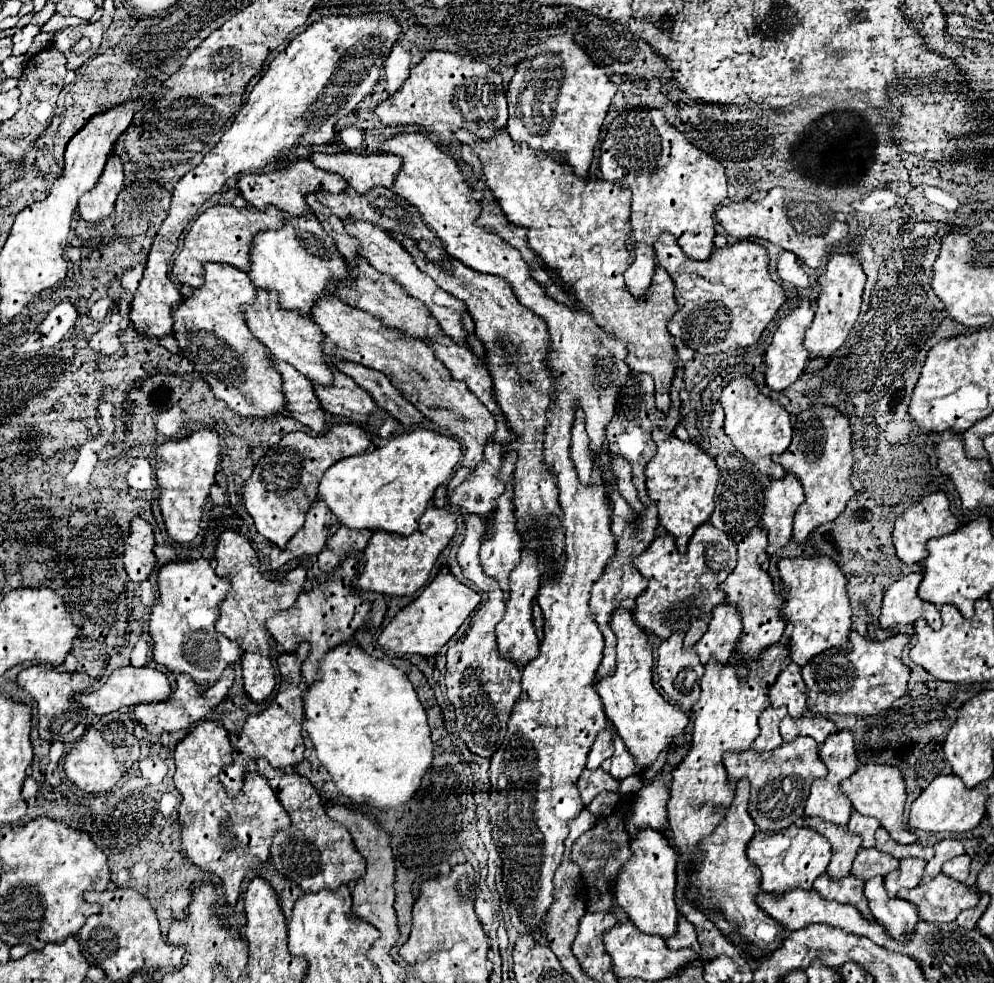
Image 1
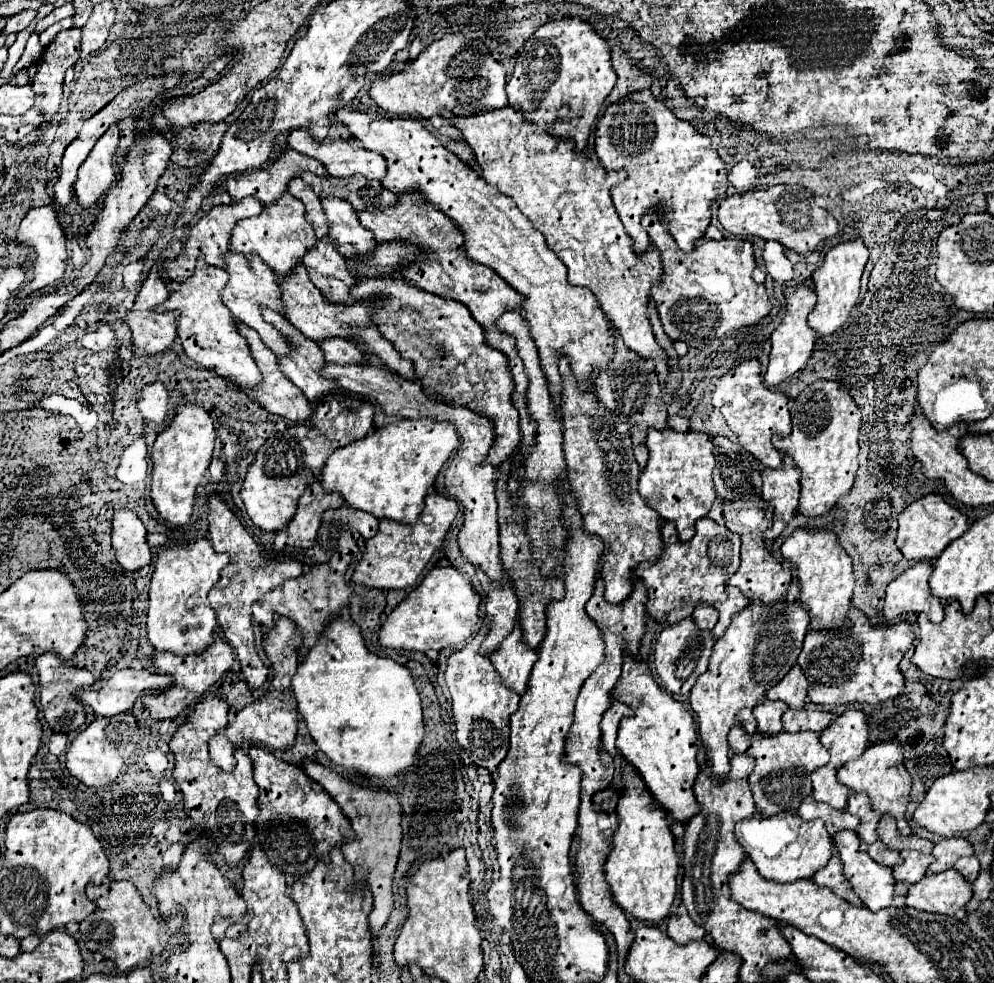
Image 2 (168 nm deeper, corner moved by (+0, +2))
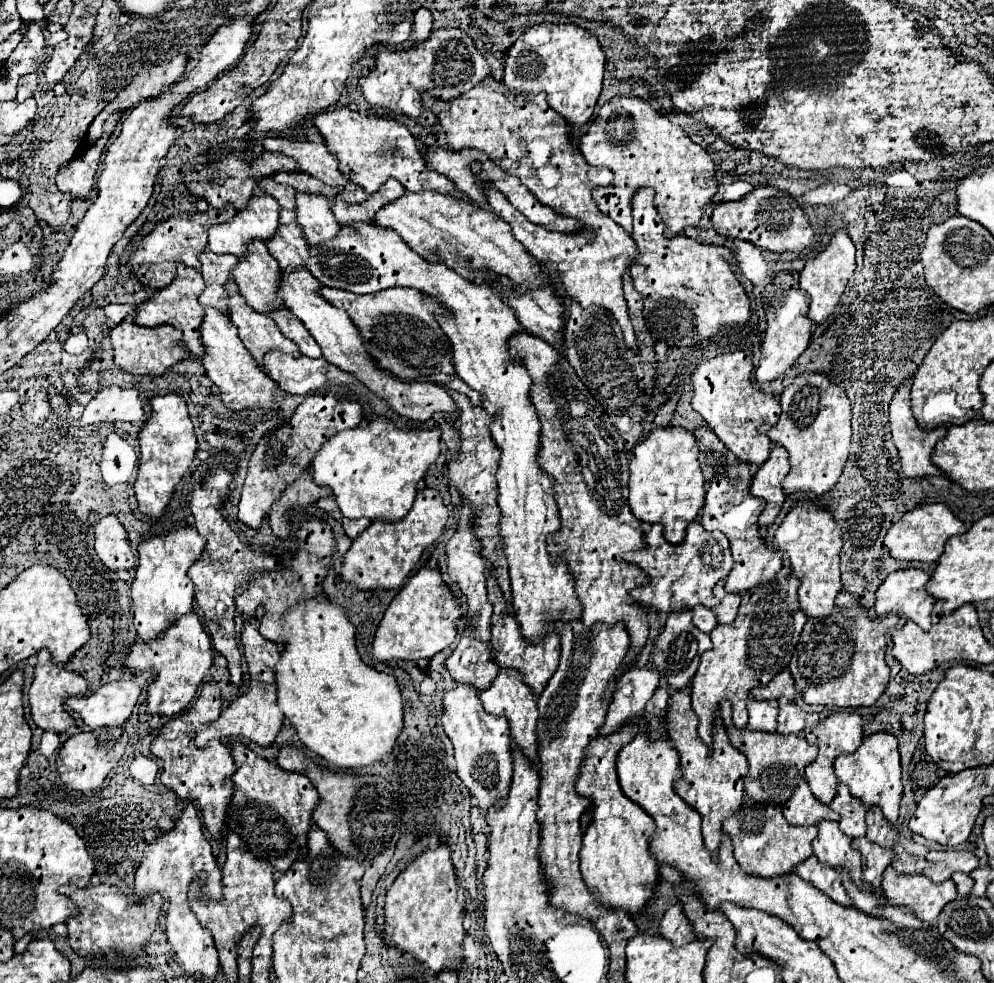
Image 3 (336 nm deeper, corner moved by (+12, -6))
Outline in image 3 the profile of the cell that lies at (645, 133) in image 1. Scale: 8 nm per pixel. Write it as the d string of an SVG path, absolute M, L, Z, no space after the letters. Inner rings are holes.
M616 95L606 105L602 105L598 117L590 123L590 129L580 139L580 151L588 165L594 167L608 167L614 173L614 181L610 187L598 187L594 189L594 199L598 203L598 209L608 215L612 221L616 221L626 233L630 233L630 209L632 209L632 197L638 189L650 187L656 193L656 209L666 225L666 237L680 235L688 225L698 225L704 209L716 195L718 187L714 183L714 161L710 155L696 145L678 125L670 123L664 115L654 111L646 101L640 97L624 97Z

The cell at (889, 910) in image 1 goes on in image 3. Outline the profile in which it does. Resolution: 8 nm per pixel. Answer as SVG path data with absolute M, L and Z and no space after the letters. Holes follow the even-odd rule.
M820 821L818 837L816 837L812 847L814 847L814 855L820 859L820 863L830 865L834 869L846 871L860 891L874 893L874 895L878 895L882 899L884 893L880 889L874 889L872 885L866 885L862 881L860 853L856 853L856 849L852 849L850 843L852 843L852 839L846 837L836 823Z

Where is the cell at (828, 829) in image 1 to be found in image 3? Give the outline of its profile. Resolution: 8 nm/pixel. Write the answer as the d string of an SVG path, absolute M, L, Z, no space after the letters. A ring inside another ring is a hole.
M802 779L796 787L790 801L784 805L784 817L792 825L818 825L822 819L838 821L836 813L828 805L820 805L816 797L812 797L812 791L808 789L808 783Z

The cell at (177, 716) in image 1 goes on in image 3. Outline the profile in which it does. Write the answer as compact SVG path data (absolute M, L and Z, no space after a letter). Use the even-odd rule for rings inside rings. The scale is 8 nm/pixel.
M188 613L180 617L166 633L162 633L160 639L150 641L150 643L136 641L124 665L128 669L156 673L156 679L148 685L146 713L160 715L160 717L172 717L172 715L182 713L192 703L212 663L214 663L214 649L212 649L210 637L202 629L198 615Z

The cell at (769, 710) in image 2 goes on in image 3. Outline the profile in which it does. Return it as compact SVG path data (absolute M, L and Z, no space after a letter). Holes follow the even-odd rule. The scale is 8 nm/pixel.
M750 699L748 705L748 729L750 731L766 731L774 733L776 731L776 713L778 713L778 701L756 701Z

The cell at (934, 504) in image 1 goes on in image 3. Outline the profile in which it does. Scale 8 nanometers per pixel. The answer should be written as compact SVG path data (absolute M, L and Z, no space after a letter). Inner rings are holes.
M926 503L926 505L918 505L912 511L904 513L900 521L896 521L884 539L884 545L888 547L890 555L898 561L922 561L922 563L934 563L938 561L938 557L944 551L944 543L952 537L952 535L960 535L964 533L966 527L960 519L954 517L954 513L942 505L942 503Z

